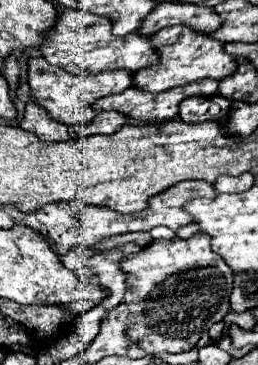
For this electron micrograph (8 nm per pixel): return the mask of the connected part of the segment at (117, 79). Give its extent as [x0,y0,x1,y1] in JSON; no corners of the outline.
[28,57,132,125]

